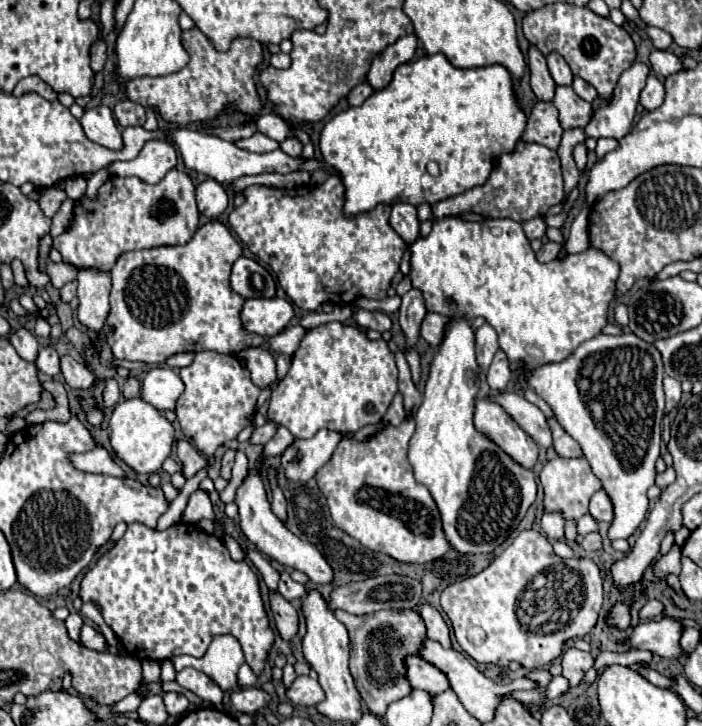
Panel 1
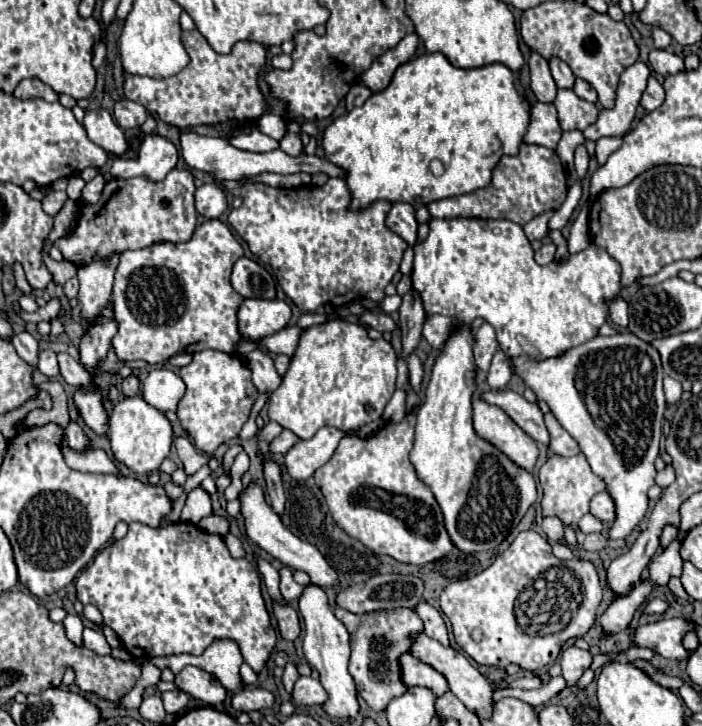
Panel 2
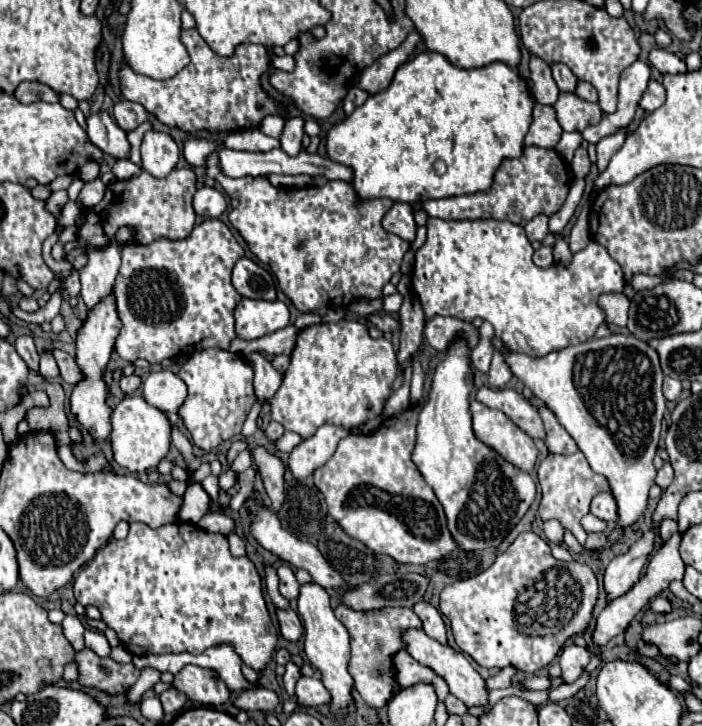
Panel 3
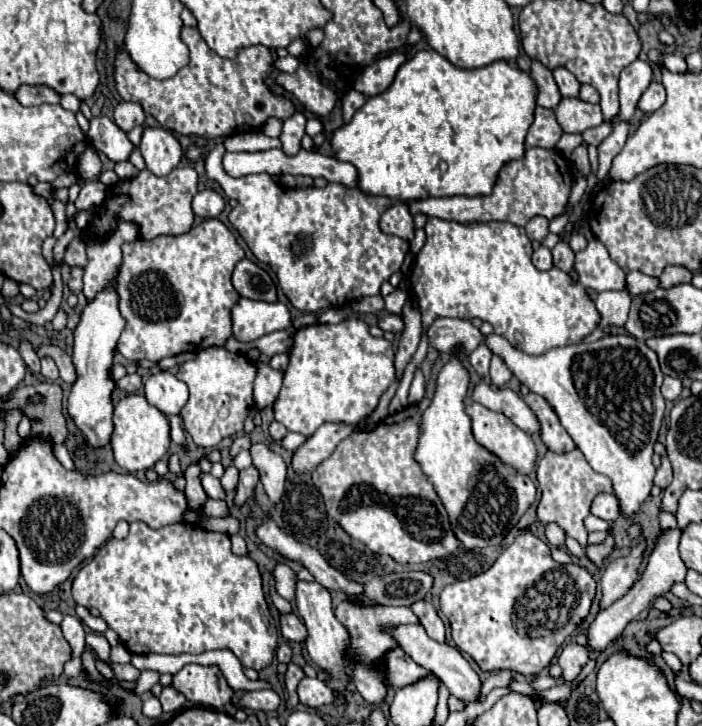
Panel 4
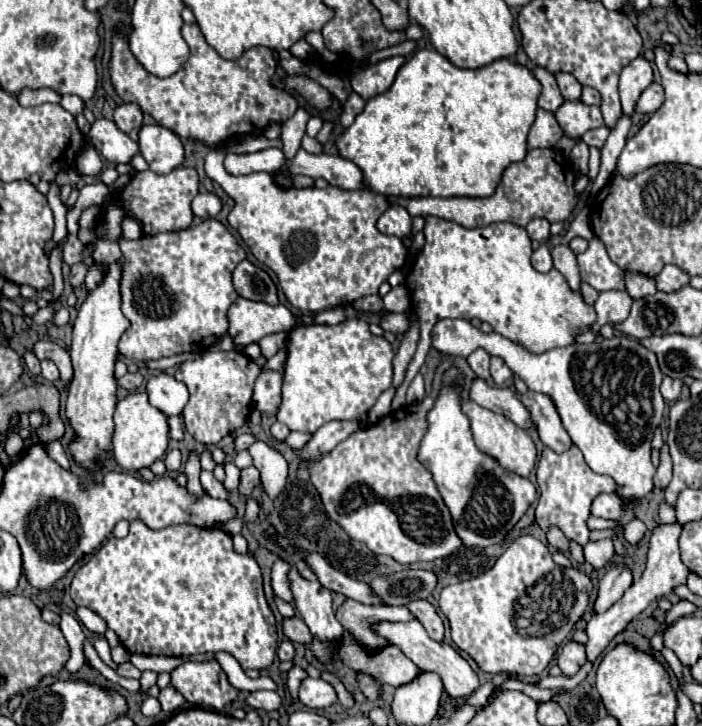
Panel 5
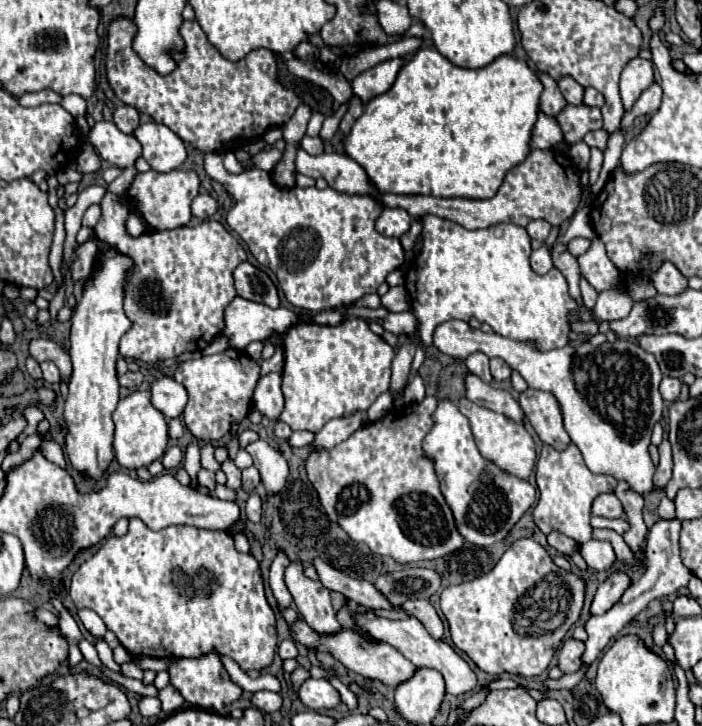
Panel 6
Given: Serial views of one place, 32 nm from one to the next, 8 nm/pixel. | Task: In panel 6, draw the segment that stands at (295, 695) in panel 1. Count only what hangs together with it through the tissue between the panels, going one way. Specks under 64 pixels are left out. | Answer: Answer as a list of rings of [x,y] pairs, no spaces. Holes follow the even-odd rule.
[[[308,678],[298,692],[300,700],[312,710],[330,710],[342,704],[340,692],[328,680],[314,680]]]

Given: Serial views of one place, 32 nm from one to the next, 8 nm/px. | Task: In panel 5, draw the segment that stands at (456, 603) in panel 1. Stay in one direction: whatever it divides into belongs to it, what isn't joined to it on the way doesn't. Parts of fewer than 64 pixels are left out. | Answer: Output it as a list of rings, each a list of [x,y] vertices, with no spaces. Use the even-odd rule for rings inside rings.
[[[520,536],[506,548],[488,572],[472,580],[446,586],[440,594],[440,610],[450,622],[454,644],[464,650],[480,666],[480,670],[488,674],[534,676],[550,664],[558,644],[566,640],[574,624],[584,614],[590,588],[592,582],[588,576],[576,568],[560,568],[540,540],[534,536]]]

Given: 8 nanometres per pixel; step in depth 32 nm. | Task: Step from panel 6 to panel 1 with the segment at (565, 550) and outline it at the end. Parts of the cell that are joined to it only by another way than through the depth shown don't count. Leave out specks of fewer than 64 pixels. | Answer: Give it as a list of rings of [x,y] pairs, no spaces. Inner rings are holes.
[[[544,514],[542,516],[542,530],[550,540],[564,538],[564,518],[560,514]]]

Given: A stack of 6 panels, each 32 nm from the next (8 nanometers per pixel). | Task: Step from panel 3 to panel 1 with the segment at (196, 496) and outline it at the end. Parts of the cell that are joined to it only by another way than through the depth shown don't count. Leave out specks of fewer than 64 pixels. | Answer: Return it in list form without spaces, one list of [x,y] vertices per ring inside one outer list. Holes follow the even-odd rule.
[[[196,490],[188,500],[182,520],[194,524],[194,520],[202,520],[202,518],[214,518],[214,512],[212,512],[212,504],[210,504],[208,494],[204,490]]]

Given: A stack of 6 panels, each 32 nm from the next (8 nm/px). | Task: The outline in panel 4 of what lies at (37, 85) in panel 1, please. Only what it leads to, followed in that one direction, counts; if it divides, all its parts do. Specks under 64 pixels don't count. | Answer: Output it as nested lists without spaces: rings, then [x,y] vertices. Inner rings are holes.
[[[22,86],[16,92],[16,100],[22,106],[36,106],[36,104],[44,104],[44,102],[60,102],[60,96],[56,92],[52,92],[52,88],[48,88],[48,86]]]

